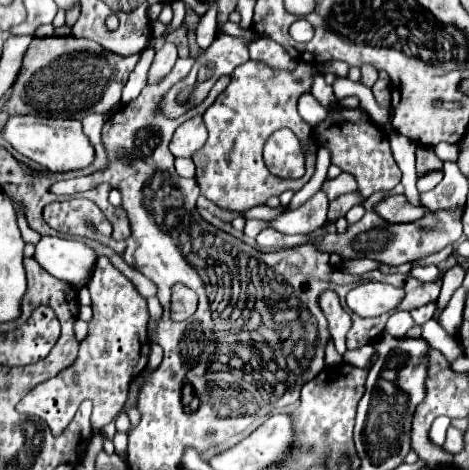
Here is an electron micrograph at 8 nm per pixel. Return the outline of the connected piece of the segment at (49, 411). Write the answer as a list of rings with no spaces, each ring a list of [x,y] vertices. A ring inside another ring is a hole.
[[[107,257],[97,259],[97,269],[87,285],[91,291],[93,317],[89,321],[89,333],[79,343],[79,355],[65,371],[37,385],[17,405],[19,413],[41,417],[53,435],[61,435],[63,429],[75,417],[83,401],[93,401],[93,427],[101,431],[123,409],[131,381],[147,367],[151,341],[147,335],[147,299],[135,289],[135,285],[117,271]]]

